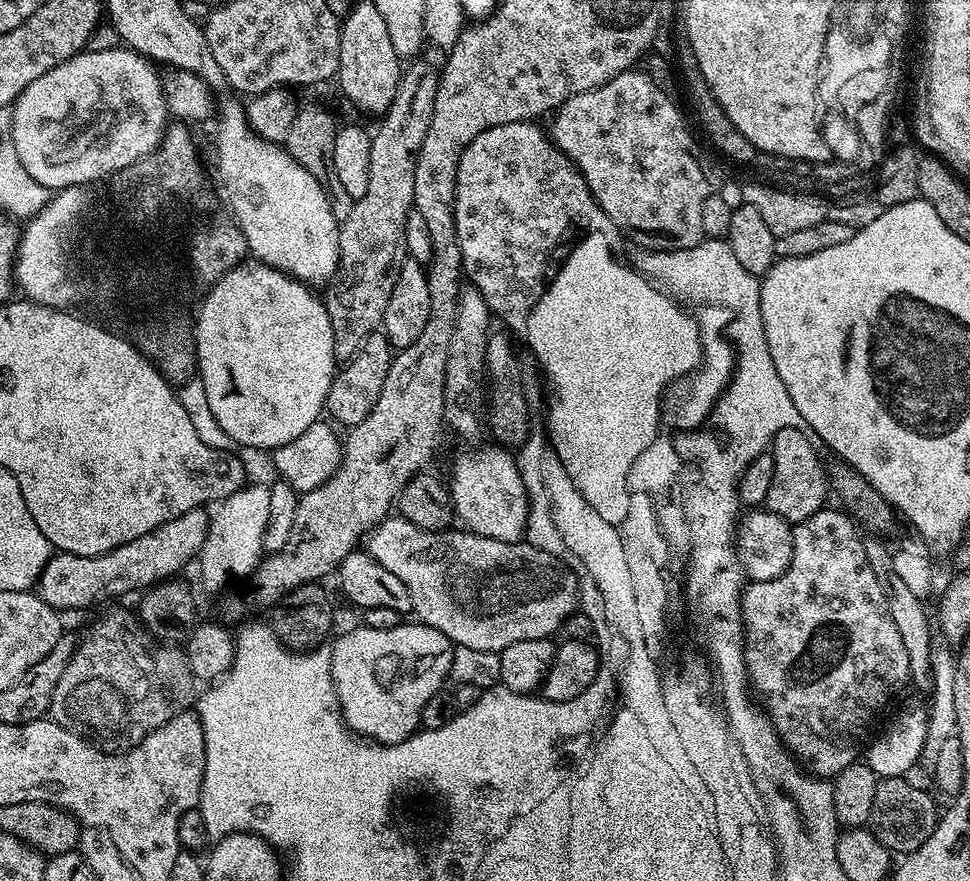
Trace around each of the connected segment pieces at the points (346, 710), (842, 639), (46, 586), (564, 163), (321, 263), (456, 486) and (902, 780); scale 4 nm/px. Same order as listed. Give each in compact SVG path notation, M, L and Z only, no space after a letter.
M403 622L386 630L358 626L330 644L340 713L353 732L377 744L397 744L417 731L421 727L422 706L449 679L452 641L429 624L411 623Z
M825 506L818 514L810 514L810 518L795 525L792 529L794 554L788 569L770 582L751 581L740 598L740 618L744 622L744 667L751 691L755 695L756 692L760 695L759 703L772 720L776 733L788 752L813 776L821 778L834 778L842 770L846 770L846 766L857 763L861 759L866 741L869 739L868 727L875 722L876 715L891 702L892 695L910 684L912 674L910 658L906 658L906 645L902 642L902 634L898 634L898 626L894 626L894 618L890 618L890 606L886 602L886 594L882 594L882 586L878 586L878 578L874 578L874 570L870 570L870 562L866 562L865 537L860 536L861 529L847 511L839 511L835 512L831 506Z
M204 508L186 510L178 518L150 530L150 534L142 534L142 538L134 538L134 542L126 542L106 554L97 556L79 556L69 552L56 552L48 559L48 564L42 570L38 581L38 595L48 605L57 610L64 608L92 608L95 604L100 604L103 600L108 600L111 596L124 596L127 592L139 593L147 590L153 584L158 584L162 580L175 577L188 563L195 561L200 554L200 547L206 542L208 537L208 522L210 516Z
M525 118L518 122L510 122L502 126L494 126L470 146L464 148L462 158L458 162L456 175L456 201L454 214L458 238L466 238L468 234L482 234L486 232L486 224L498 224L502 212L506 212L510 198L526 198L526 186L538 184L538 178L550 174L550 178L572 178L572 171L578 178L584 178L575 162L557 148L551 135L539 128L539 123Z
M228 100L219 105L216 124L216 162L220 166L220 180L228 191L231 219L246 238L248 251L255 259L272 268L280 268L309 286L327 285L337 275L340 266L340 225L332 209L325 185L306 166L297 162L287 147L264 140L248 126L243 103Z
M473 447L456 460L452 468L450 493L455 515L463 527L478 536L494 538L498 542L520 542L525 539L529 502L523 474L515 455L507 447Z
M885 776L874 790L874 810L870 810L868 819L870 831L878 838L878 842L882 842L882 846L886 846L893 854L907 854L918 850L918 846L922 846L922 842L926 842L930 834L934 834L938 823L938 808L936 812L936 804L932 801L931 794L923 792L918 785L911 784L910 781L911 779L902 776Z

